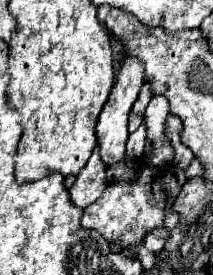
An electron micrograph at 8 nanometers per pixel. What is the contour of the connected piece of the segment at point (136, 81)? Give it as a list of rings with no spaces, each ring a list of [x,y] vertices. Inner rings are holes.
[[[123,56],[123,62],[121,62],[119,74],[117,74],[117,82],[115,82],[115,86],[111,90],[111,96],[109,96],[107,104],[103,106],[99,122],[97,122],[99,156],[101,156],[105,166],[117,164],[117,162],[121,162],[125,158],[125,142],[127,142],[127,136],[129,136],[129,132],[127,132],[127,118],[129,118],[133,102],[139,96],[141,86],[143,86],[143,66],[137,60],[127,60]]]

